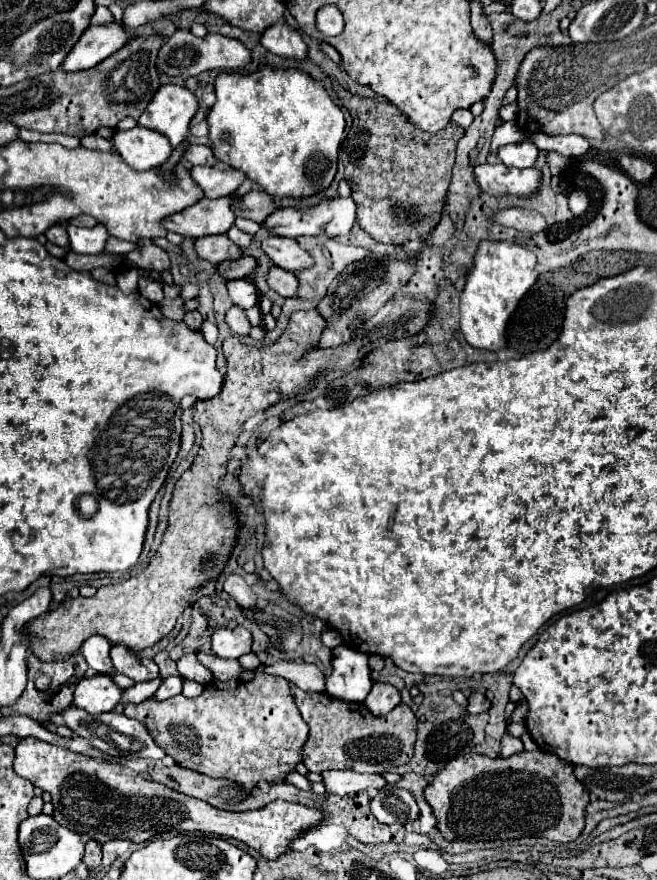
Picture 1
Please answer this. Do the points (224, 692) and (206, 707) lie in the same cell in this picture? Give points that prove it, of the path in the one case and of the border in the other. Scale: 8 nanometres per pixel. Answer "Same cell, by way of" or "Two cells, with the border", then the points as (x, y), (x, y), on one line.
Same cell, by way of (214, 699)

